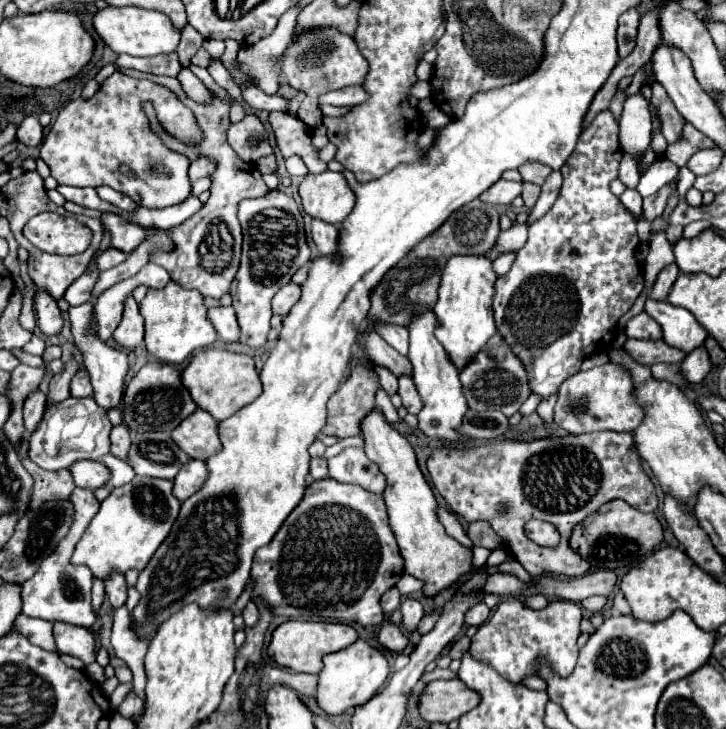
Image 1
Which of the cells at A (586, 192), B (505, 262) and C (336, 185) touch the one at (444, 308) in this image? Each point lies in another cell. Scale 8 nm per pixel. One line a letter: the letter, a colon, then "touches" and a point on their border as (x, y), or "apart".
A: touches (492, 306)
B: touches (493, 269)
C: apart

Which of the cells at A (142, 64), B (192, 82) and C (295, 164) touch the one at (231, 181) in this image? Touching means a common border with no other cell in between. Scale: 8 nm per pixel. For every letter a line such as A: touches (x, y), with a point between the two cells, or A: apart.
A: touches (148, 74)
B: touches (191, 98)
C: apart

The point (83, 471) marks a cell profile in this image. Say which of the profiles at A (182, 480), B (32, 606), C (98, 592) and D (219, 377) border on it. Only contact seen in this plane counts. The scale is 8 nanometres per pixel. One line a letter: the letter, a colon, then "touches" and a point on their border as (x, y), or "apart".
A: apart
B: touches (85, 488)
C: apart
D: apart

